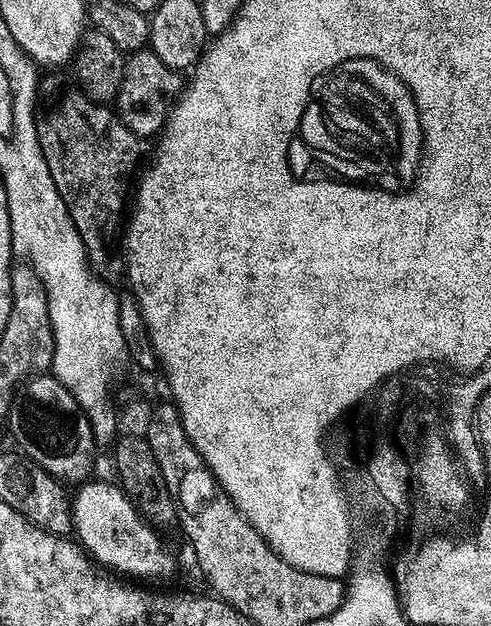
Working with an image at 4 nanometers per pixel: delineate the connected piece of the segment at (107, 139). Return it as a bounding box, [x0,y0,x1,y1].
[38,92,144,264]

